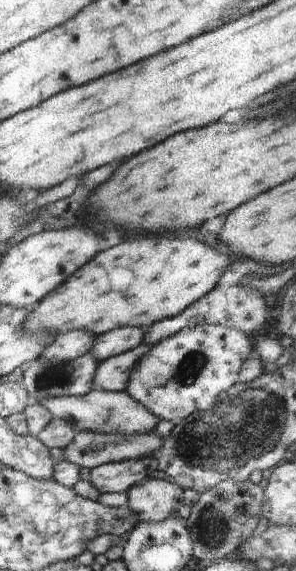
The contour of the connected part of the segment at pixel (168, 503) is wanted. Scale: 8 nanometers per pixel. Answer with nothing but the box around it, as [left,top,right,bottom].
[127,479,183,522]

